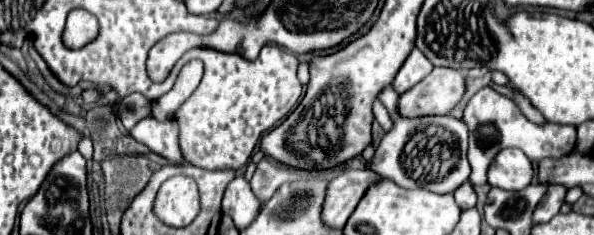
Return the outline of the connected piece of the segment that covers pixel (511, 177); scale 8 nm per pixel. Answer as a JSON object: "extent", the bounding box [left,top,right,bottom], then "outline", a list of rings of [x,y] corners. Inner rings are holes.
{"extent":[487,149,533,191],"outline":[[[501,149],[489,165],[487,181],[491,187],[519,191],[533,179],[533,165],[521,149]]]}

